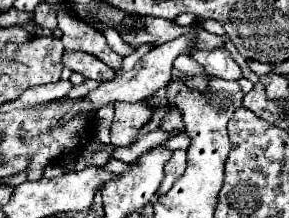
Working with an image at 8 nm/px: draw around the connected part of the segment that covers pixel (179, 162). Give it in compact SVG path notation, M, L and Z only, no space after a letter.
M174 150L172 152L172 158L166 162L166 178L160 186L160 190L156 192L156 196L164 196L172 184L176 182L176 178L180 178L186 170L186 150Z

